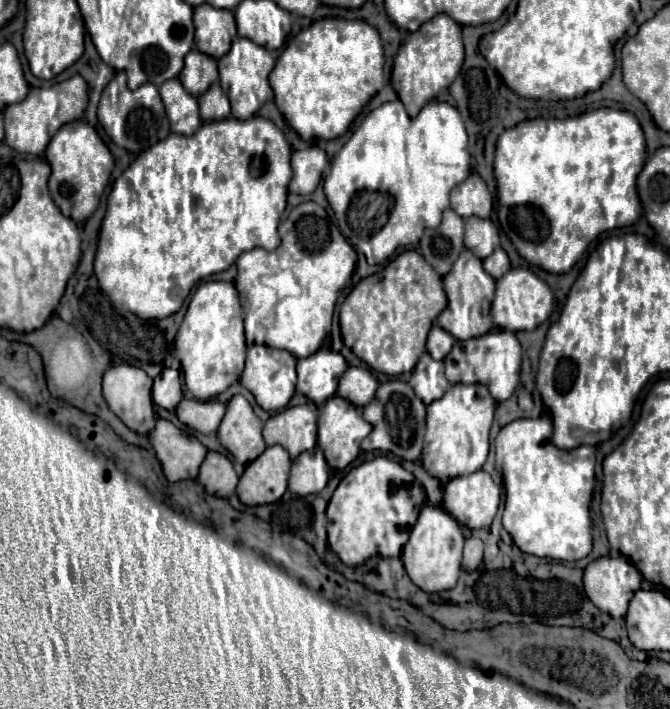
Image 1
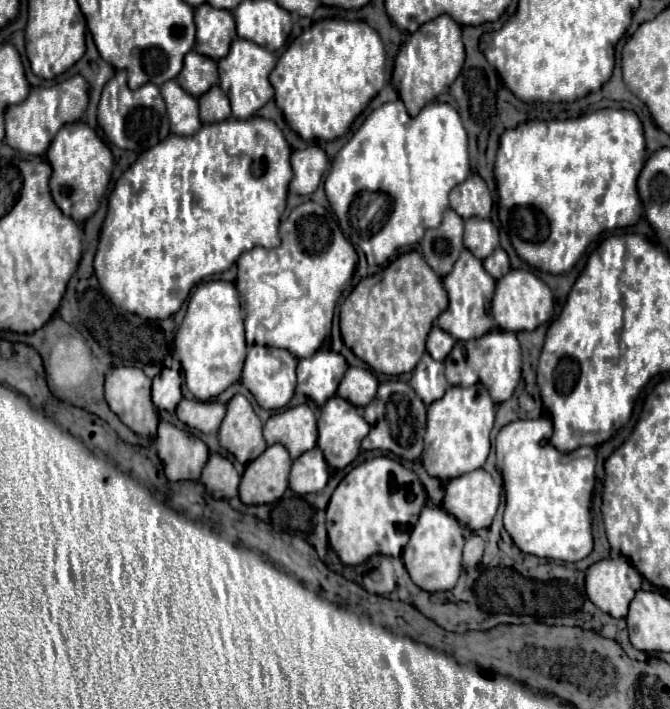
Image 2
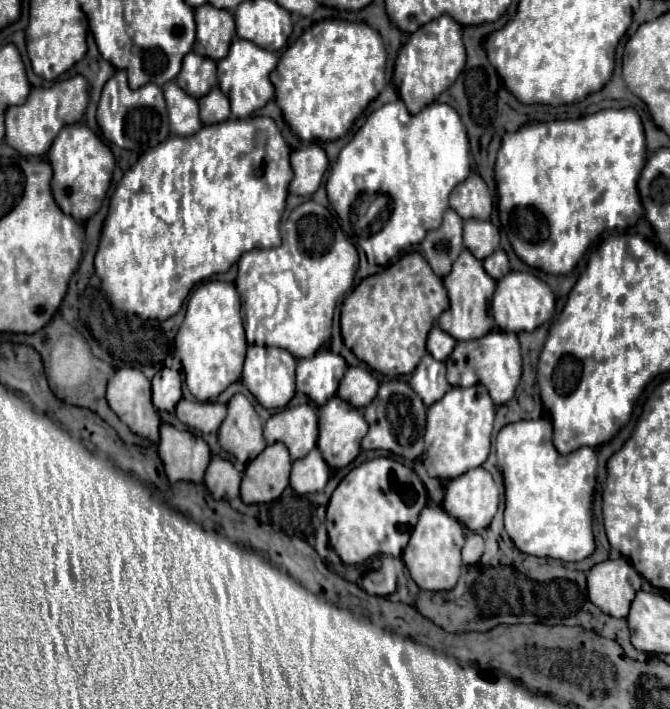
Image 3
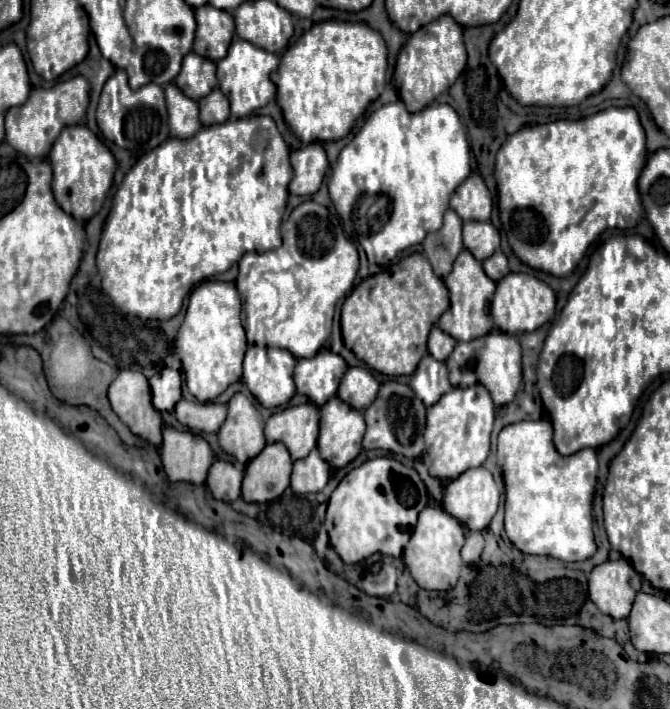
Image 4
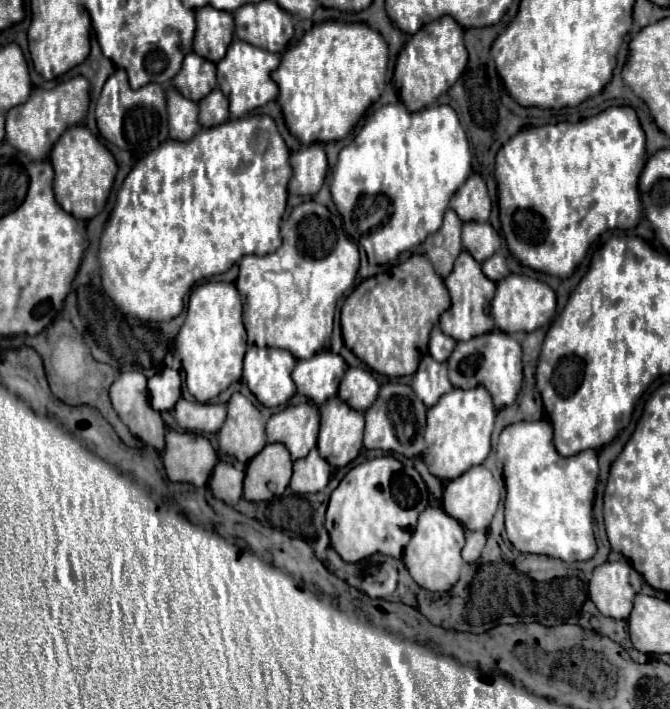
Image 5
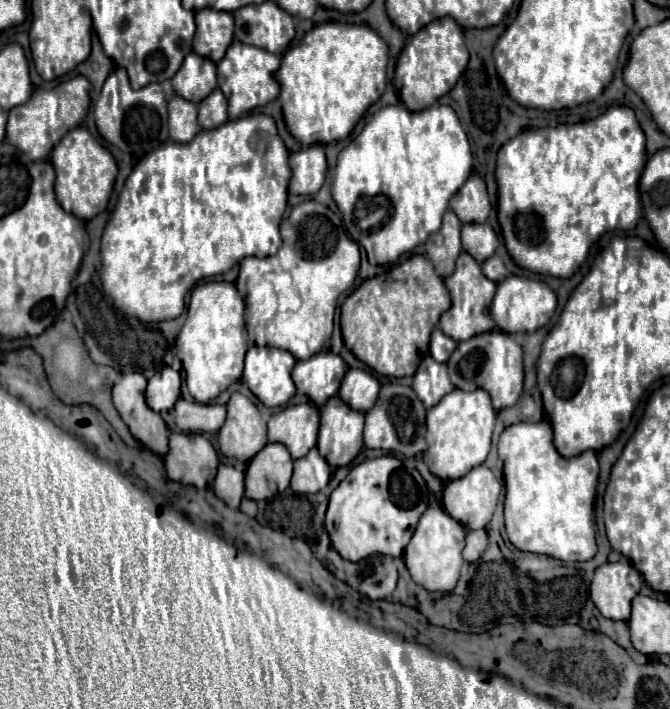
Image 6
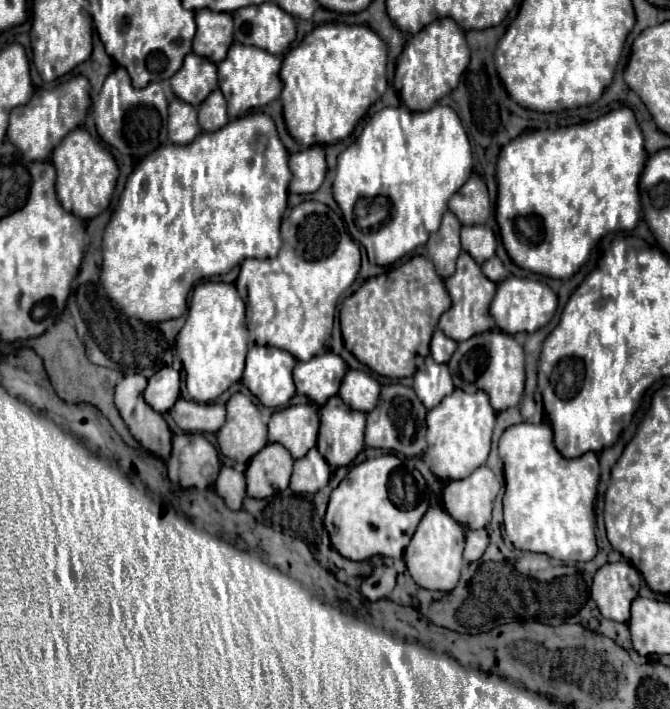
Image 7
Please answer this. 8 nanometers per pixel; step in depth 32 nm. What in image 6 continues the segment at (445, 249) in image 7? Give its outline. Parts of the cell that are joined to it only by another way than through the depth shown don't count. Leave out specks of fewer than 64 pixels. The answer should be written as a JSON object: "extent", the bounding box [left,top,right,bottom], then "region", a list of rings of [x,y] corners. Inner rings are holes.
{"extent":[424,210,462,278],"region":[[[448,210],[444,214],[442,228],[438,232],[434,232],[432,236],[428,236],[428,240],[424,244],[426,256],[432,260],[436,274],[442,278],[446,278],[454,272],[454,262],[462,250],[460,228],[462,228],[462,222],[458,220],[458,216],[452,210]]]}

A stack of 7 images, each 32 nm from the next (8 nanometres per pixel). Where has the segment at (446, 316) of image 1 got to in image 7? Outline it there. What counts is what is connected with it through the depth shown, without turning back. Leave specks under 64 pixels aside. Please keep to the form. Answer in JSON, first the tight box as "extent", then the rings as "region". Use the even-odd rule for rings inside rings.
{"extent":[438,252,496,342],"region":[[[462,252],[458,256],[456,272],[446,280],[446,288],[450,292],[452,306],[450,306],[450,310],[446,310],[442,314],[440,324],[438,324],[438,328],[446,336],[450,336],[456,342],[462,342],[462,340],[468,340],[468,338],[472,338],[472,336],[476,336],[480,332],[486,332],[486,330],[494,328],[494,320],[488,314],[488,308],[490,308],[492,296],[496,292],[496,284],[482,274],[480,266],[472,260],[472,256],[468,256],[468,252]]]}

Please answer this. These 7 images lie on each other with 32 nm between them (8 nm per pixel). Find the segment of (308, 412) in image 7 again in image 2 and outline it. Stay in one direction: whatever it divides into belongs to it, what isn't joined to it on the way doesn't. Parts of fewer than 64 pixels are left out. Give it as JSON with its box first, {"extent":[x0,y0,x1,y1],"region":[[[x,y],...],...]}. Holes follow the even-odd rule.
{"extent":[264,404,316,460],"region":[[[302,404],[276,412],[264,424],[264,440],[268,446],[284,444],[292,460],[316,446],[316,408]]]}

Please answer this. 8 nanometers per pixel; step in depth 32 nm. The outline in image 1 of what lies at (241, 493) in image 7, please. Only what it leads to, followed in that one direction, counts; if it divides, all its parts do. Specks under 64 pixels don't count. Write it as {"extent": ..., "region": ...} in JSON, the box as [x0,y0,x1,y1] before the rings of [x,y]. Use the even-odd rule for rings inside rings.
{"extent":[198,452,238,498],"region":[[[208,452],[204,464],[200,466],[198,484],[202,484],[208,494],[218,494],[220,498],[228,498],[234,494],[234,488],[238,484],[238,474],[234,472],[234,466],[226,456],[218,452]]]}

